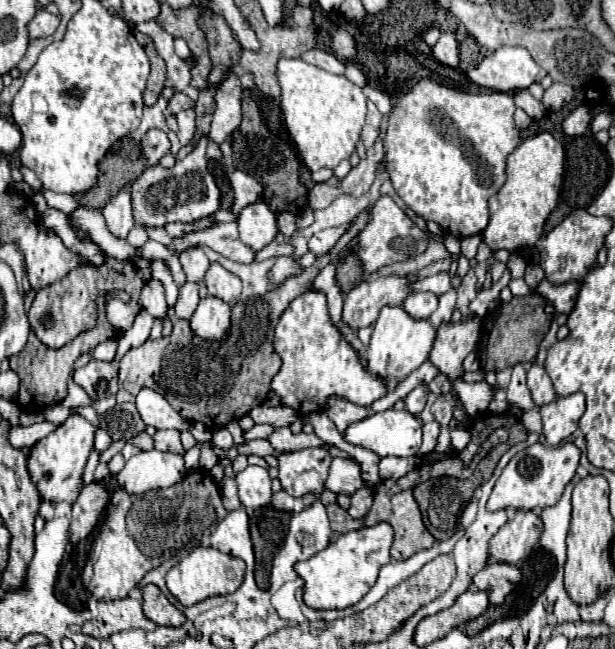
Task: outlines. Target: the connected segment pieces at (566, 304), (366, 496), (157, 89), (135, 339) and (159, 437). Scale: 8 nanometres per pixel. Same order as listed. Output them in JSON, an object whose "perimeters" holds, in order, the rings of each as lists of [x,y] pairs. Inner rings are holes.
{"perimeters":[[[[541,281],[538,287],[532,291],[538,295],[542,295],[545,299],[549,300],[557,313],[565,313],[569,315],[573,311],[573,305],[575,305],[575,299],[577,299],[577,293],[579,293],[579,285],[575,281],[571,283],[565,283],[565,285],[551,285],[549,281]]],[[[367,487],[359,489],[359,491],[351,497],[349,515],[355,517],[355,519],[363,519],[363,517],[367,515],[367,511],[371,509],[371,503],[373,503],[373,493],[371,493],[371,489],[367,489]]],[[[135,31],[135,39],[137,43],[145,49],[149,61],[151,61],[151,75],[149,75],[149,81],[147,81],[147,89],[145,89],[145,105],[155,105],[163,87],[165,87],[165,65],[163,65],[163,59],[155,53],[155,45],[151,45],[151,39],[143,33],[137,33]]],[[[141,309],[139,315],[135,317],[133,327],[127,329],[127,331],[119,337],[119,347],[117,347],[115,361],[121,361],[123,355],[125,355],[131,347],[139,347],[139,345],[143,345],[143,343],[149,339],[151,325],[153,325],[153,317],[151,317],[145,309]]],[[[161,429],[153,435],[155,449],[159,451],[173,451],[173,453],[185,453],[181,441],[179,441],[179,431],[177,429]]]]}

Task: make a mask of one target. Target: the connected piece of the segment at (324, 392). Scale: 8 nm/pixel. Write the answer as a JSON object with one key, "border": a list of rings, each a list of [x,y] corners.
{"border":[[[307,291],[287,307],[275,327],[273,345],[283,365],[271,381],[271,389],[281,397],[283,405],[295,409],[299,415],[321,411],[329,395],[339,395],[363,407],[371,407],[373,401],[387,395],[385,383],[365,371],[357,349],[347,343],[339,329],[331,323],[327,299],[321,291]]]}

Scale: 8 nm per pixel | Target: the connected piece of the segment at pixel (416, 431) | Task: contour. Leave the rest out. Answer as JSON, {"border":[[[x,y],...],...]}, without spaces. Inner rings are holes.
{"border":[[[387,409],[381,413],[373,413],[357,423],[351,423],[345,433],[343,439],[351,445],[359,445],[365,447],[373,453],[377,453],[379,457],[413,457],[419,453],[421,447],[421,421],[417,417],[413,417],[409,411],[397,411],[397,409]]]}

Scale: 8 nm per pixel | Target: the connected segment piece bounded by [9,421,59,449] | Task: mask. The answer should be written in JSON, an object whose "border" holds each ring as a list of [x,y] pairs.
{"border":[[[35,423],[31,427],[13,427],[9,431],[9,441],[13,447],[23,449],[23,447],[33,447],[39,439],[43,439],[45,435],[49,435],[51,431],[55,431],[59,425],[55,423]]]}

